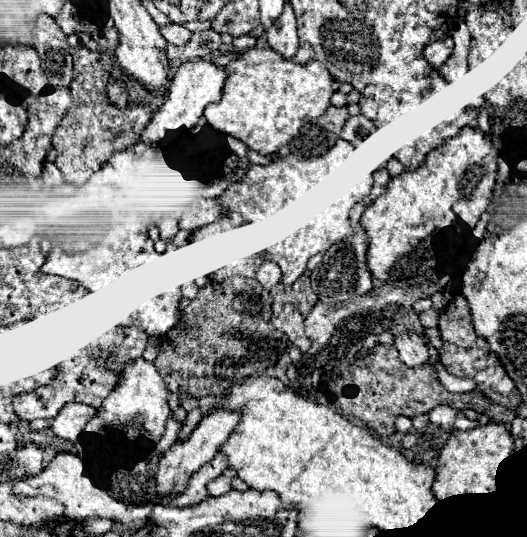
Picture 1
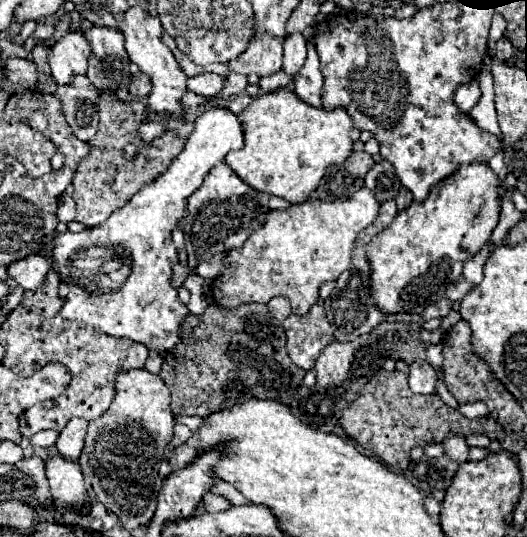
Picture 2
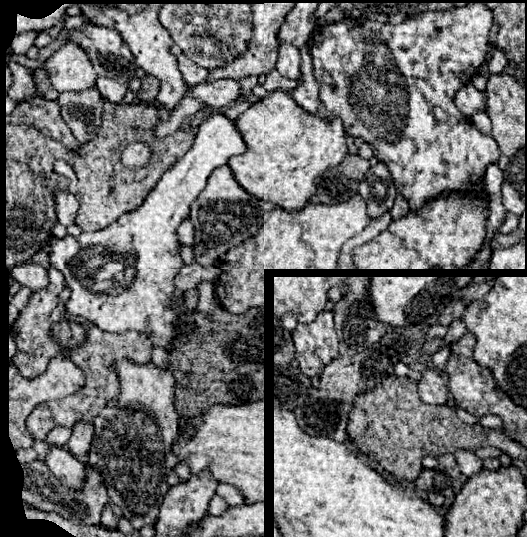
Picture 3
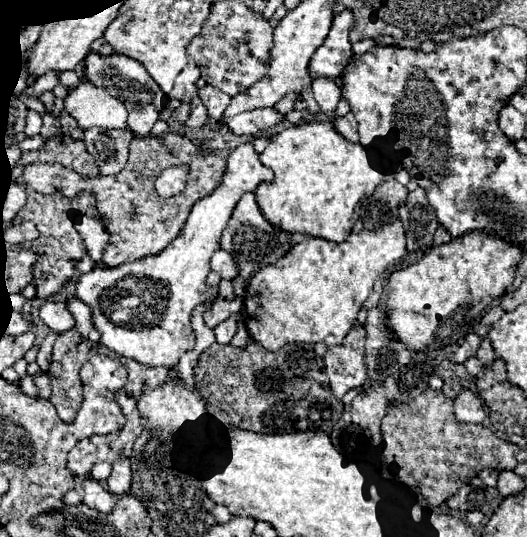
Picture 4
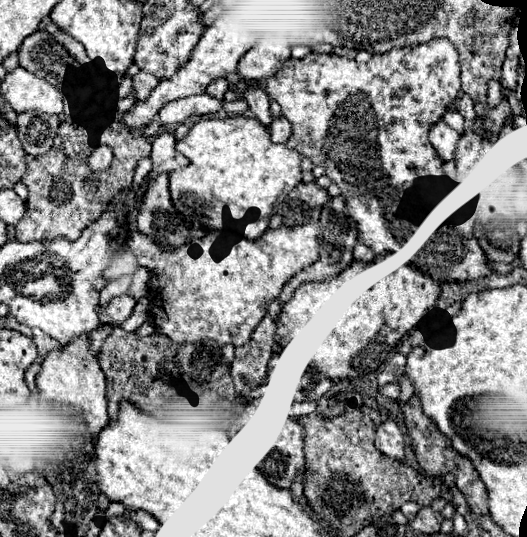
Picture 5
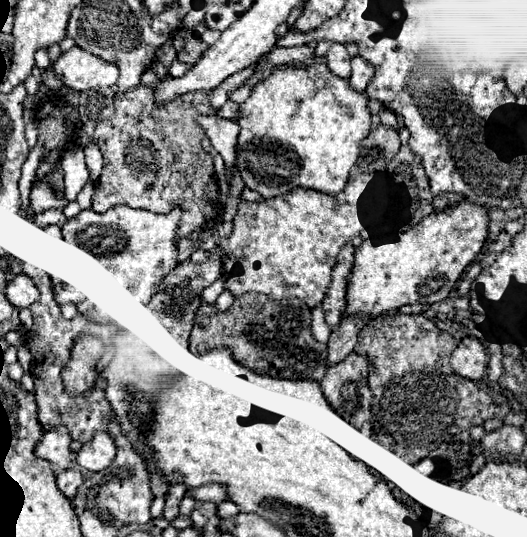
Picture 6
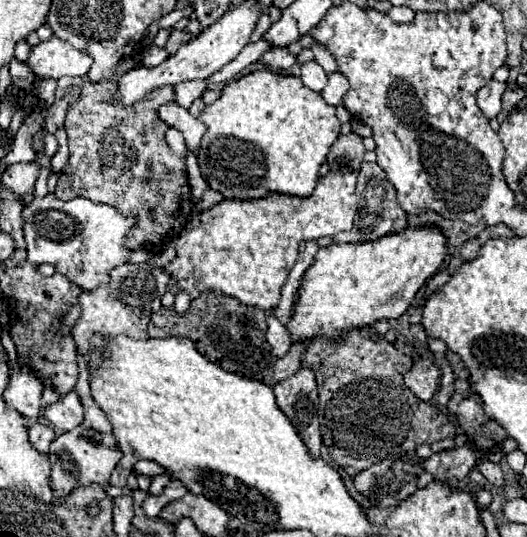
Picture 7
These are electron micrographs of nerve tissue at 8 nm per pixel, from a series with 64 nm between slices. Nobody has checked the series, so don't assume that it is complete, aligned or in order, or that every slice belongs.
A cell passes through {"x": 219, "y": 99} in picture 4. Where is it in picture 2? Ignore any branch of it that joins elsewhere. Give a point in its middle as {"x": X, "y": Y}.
{"x": 191, "y": 69}

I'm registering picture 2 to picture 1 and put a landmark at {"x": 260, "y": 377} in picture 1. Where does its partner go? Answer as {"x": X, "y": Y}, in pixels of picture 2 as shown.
{"x": 272, "y": 403}

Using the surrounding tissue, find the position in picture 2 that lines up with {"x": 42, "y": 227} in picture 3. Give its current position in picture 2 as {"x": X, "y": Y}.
{"x": 36, "y": 224}

